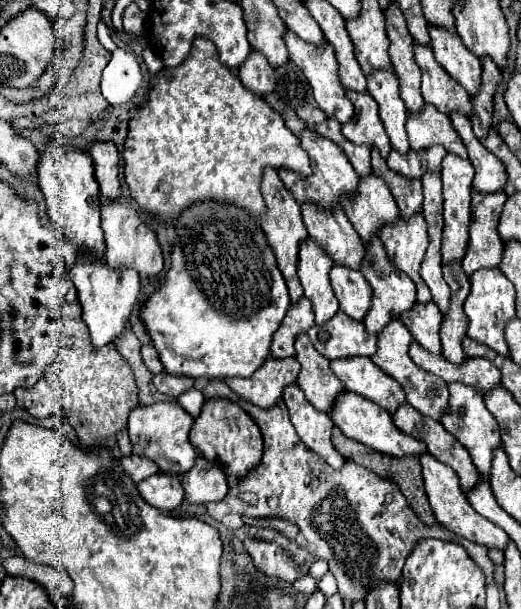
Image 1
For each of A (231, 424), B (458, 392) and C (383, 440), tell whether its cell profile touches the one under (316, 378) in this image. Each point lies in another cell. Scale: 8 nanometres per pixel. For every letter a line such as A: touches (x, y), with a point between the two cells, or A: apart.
A: apart
B: apart
C: touches (335, 402)

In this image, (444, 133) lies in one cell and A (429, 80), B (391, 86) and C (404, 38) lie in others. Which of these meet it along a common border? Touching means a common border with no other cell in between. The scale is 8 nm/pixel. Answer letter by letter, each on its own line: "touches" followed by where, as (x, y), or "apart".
A: touches (438, 109)
B: touches (406, 132)
C: touches (420, 111)

